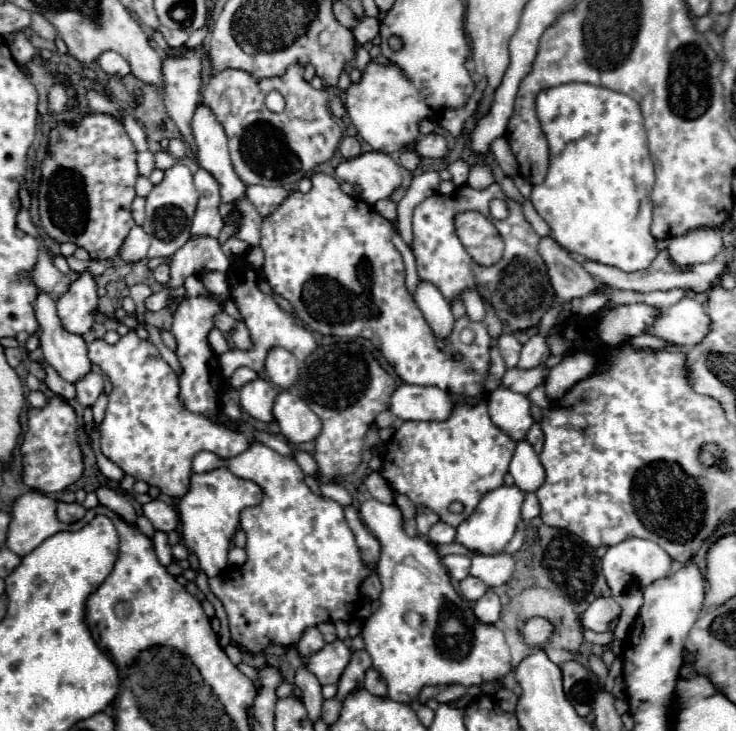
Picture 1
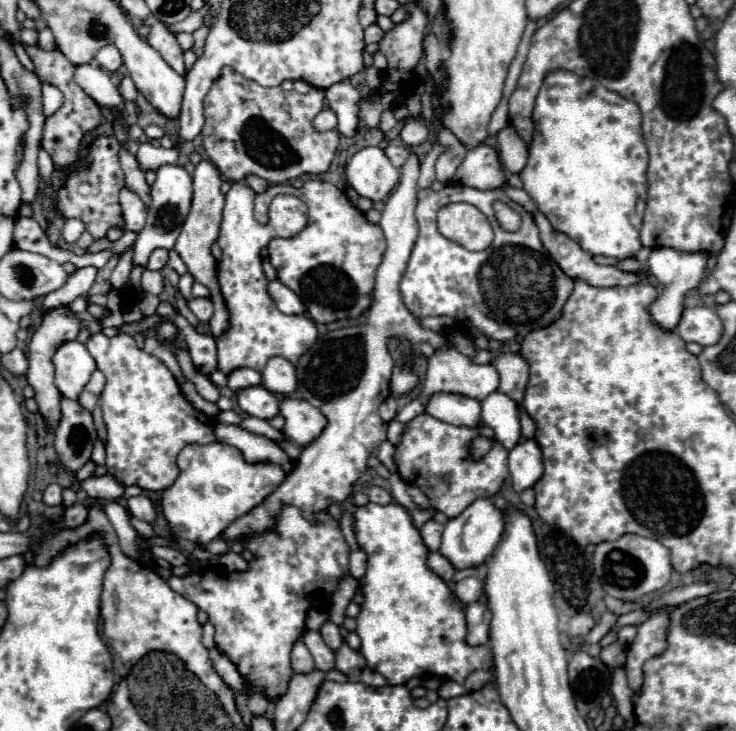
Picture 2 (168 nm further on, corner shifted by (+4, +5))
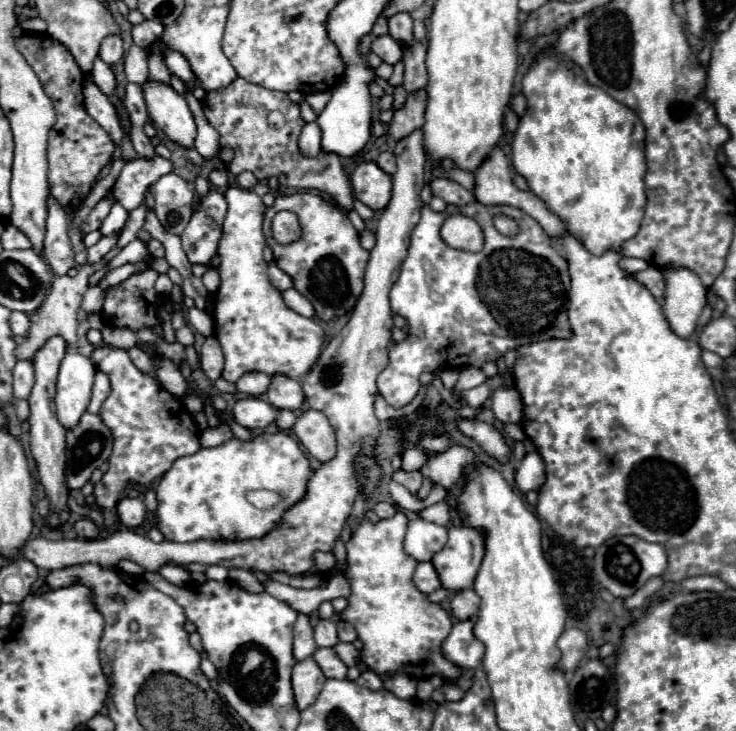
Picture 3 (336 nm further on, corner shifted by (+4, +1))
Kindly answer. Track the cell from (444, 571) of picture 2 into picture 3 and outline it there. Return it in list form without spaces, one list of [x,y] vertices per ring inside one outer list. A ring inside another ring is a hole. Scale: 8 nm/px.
[[[421,562],[421,564],[417,564],[415,574],[413,574],[413,584],[415,584],[415,588],[417,588],[419,592],[425,592],[425,594],[441,588],[439,578],[437,578],[437,572],[435,572],[435,568],[433,568],[431,562]]]

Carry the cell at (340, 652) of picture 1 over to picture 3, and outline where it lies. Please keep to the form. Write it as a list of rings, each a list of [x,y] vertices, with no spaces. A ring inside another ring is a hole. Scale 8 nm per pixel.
[[[317,620],[315,624],[315,642],[317,646],[335,646],[337,640],[337,624],[333,620]]]

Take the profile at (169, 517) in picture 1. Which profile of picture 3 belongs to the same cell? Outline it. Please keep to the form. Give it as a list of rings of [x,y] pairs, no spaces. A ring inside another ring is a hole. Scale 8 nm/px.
[[[125,496],[125,498],[121,498],[117,502],[117,516],[119,516],[119,520],[127,528],[141,526],[143,520],[145,520],[145,512],[147,510],[145,510],[145,504],[143,504],[141,498],[129,498],[129,496]]]

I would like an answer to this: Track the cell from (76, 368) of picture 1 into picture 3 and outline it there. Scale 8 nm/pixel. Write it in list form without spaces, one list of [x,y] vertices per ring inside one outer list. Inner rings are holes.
[[[73,350],[65,354],[57,376],[57,418],[67,428],[73,430],[89,406],[93,376],[97,368],[91,358],[81,356]]]

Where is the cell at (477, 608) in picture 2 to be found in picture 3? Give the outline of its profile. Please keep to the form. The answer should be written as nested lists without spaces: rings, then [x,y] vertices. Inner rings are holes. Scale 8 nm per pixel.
[[[455,622],[453,630],[441,644],[441,654],[463,672],[475,670],[483,660],[485,646],[473,636],[473,622]]]

